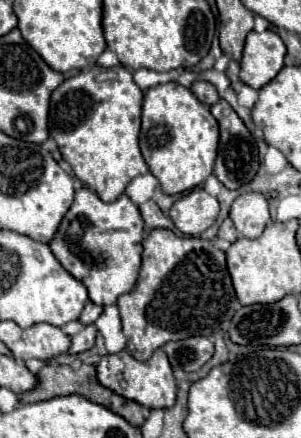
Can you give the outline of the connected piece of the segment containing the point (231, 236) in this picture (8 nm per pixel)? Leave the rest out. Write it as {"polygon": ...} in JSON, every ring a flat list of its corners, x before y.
{"polygon":[[226,218,226,220,220,224,218,238,224,238,224,240,228,240,228,242,234,242,234,240,238,238,238,232,236,232,236,228,234,228,234,224,232,224,230,218]]}

